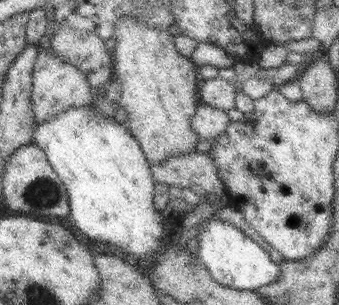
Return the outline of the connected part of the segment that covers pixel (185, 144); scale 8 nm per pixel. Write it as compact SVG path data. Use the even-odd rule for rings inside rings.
M137 17L119 19L114 28L116 47L113 53L113 78L121 85L118 106L123 107L131 123L131 134L155 166L169 155L178 157L195 151L199 141L190 125L198 96L198 70L190 57L179 54L175 36L169 28L146 27Z

